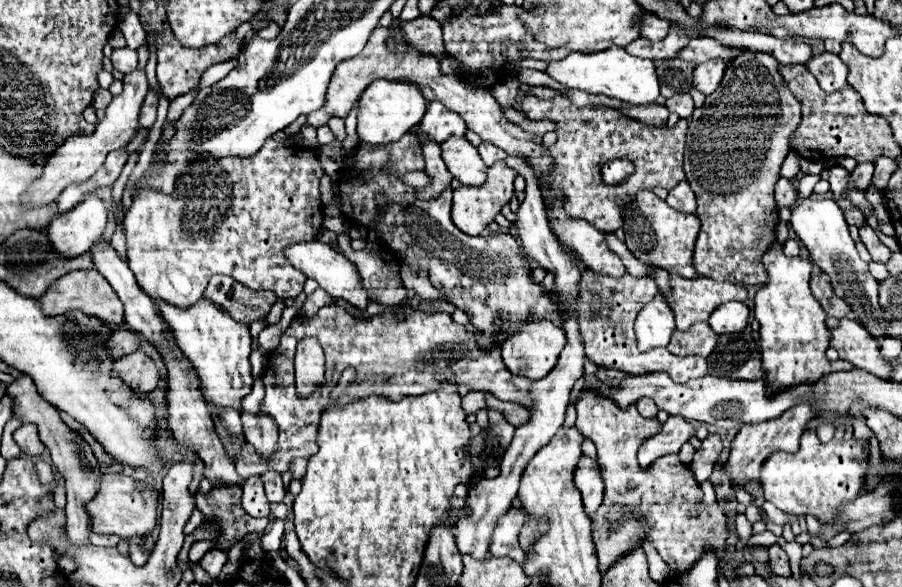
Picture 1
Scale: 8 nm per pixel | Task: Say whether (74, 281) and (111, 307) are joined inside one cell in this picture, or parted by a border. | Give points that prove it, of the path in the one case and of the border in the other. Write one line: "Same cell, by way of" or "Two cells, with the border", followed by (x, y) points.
Same cell, by way of (91, 297)

